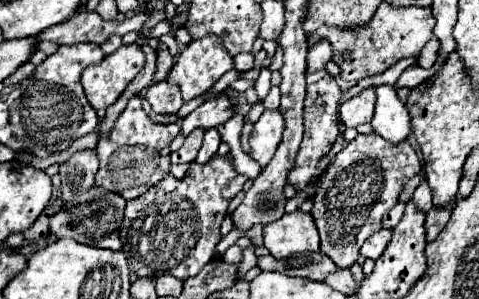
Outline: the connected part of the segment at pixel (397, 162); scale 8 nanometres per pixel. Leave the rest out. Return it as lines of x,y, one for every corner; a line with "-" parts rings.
376,132
352,140
334,156
314,194
312,218
320,232
320,252
338,268
350,268
358,260
366,238
382,228
382,214
398,202
402,186
420,170
418,156
408,140
394,146
376,136

